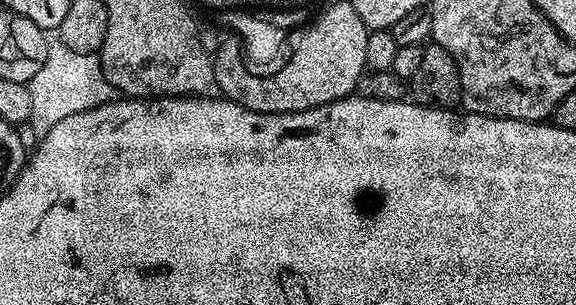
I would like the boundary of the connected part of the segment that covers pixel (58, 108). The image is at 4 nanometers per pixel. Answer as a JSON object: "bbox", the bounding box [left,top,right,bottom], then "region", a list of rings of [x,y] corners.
{"bbox":[27,42,119,138],"region":[[[60,42],[50,43],[43,66],[28,82],[28,93],[31,97],[31,114],[27,122],[39,138],[49,133],[51,127],[64,118],[109,104],[119,96],[117,88],[107,82],[102,72],[101,59],[96,53],[71,50]]]}

